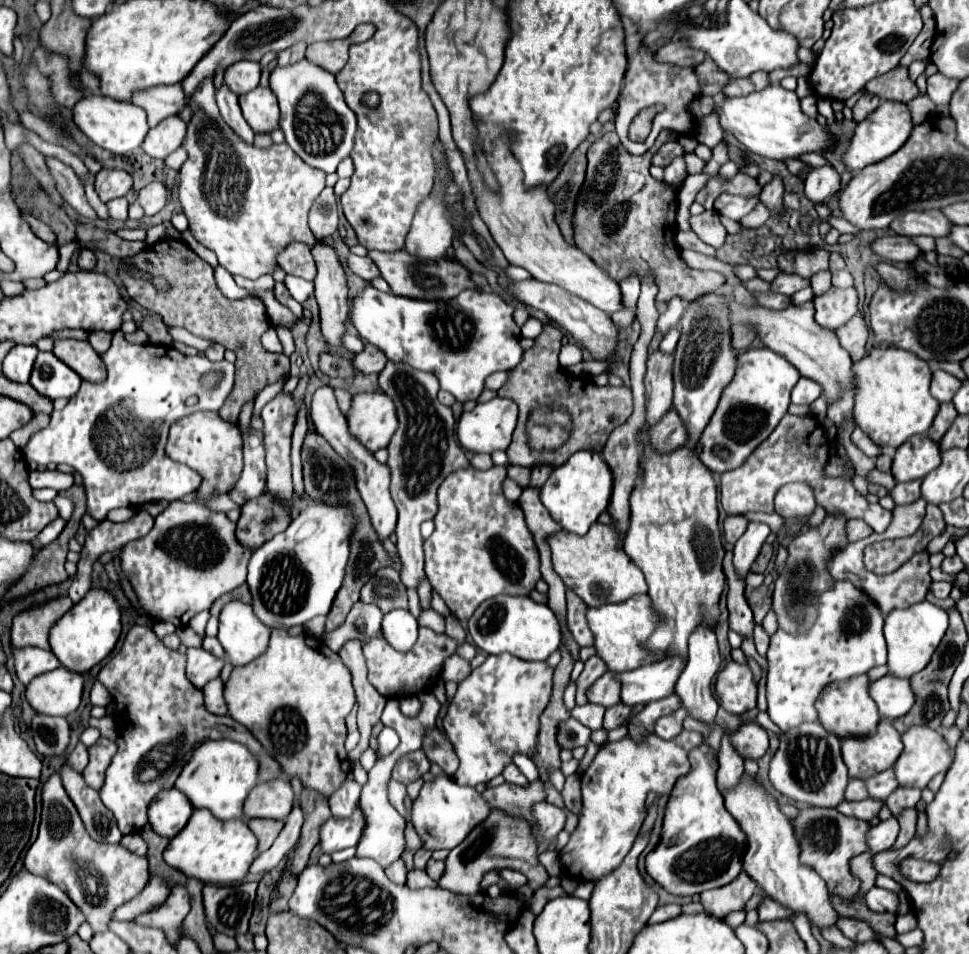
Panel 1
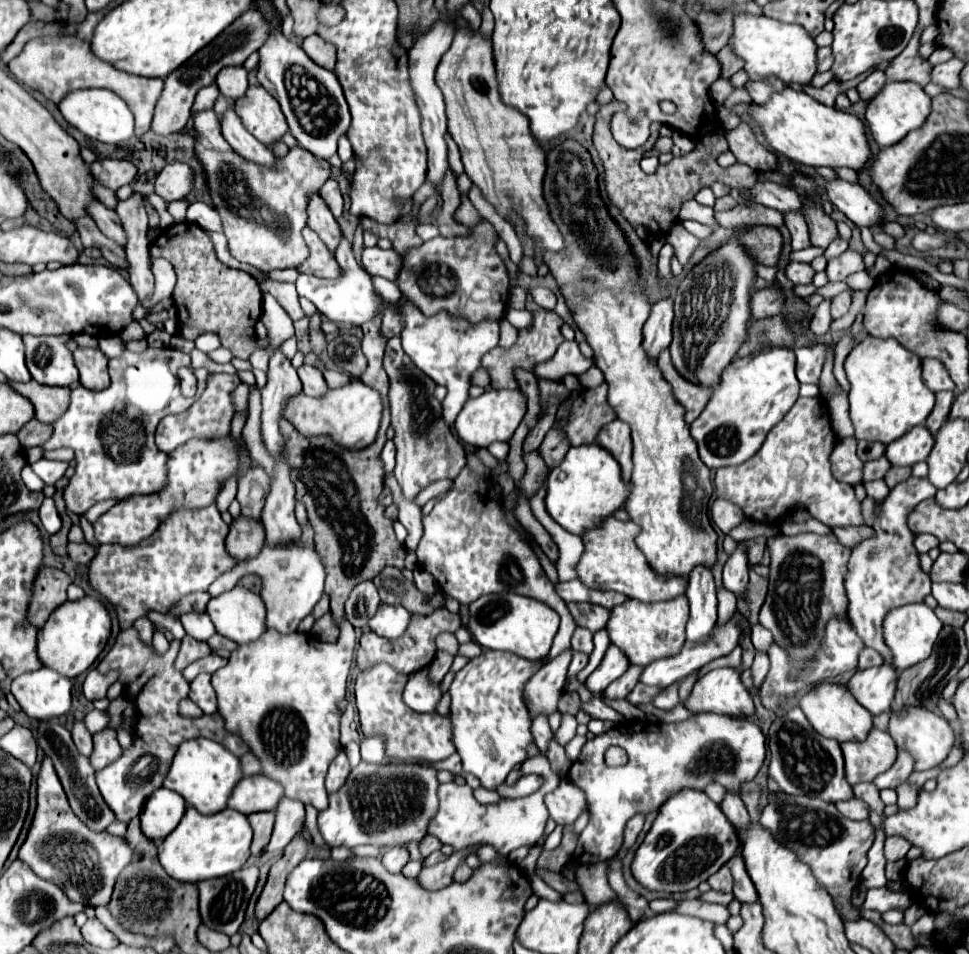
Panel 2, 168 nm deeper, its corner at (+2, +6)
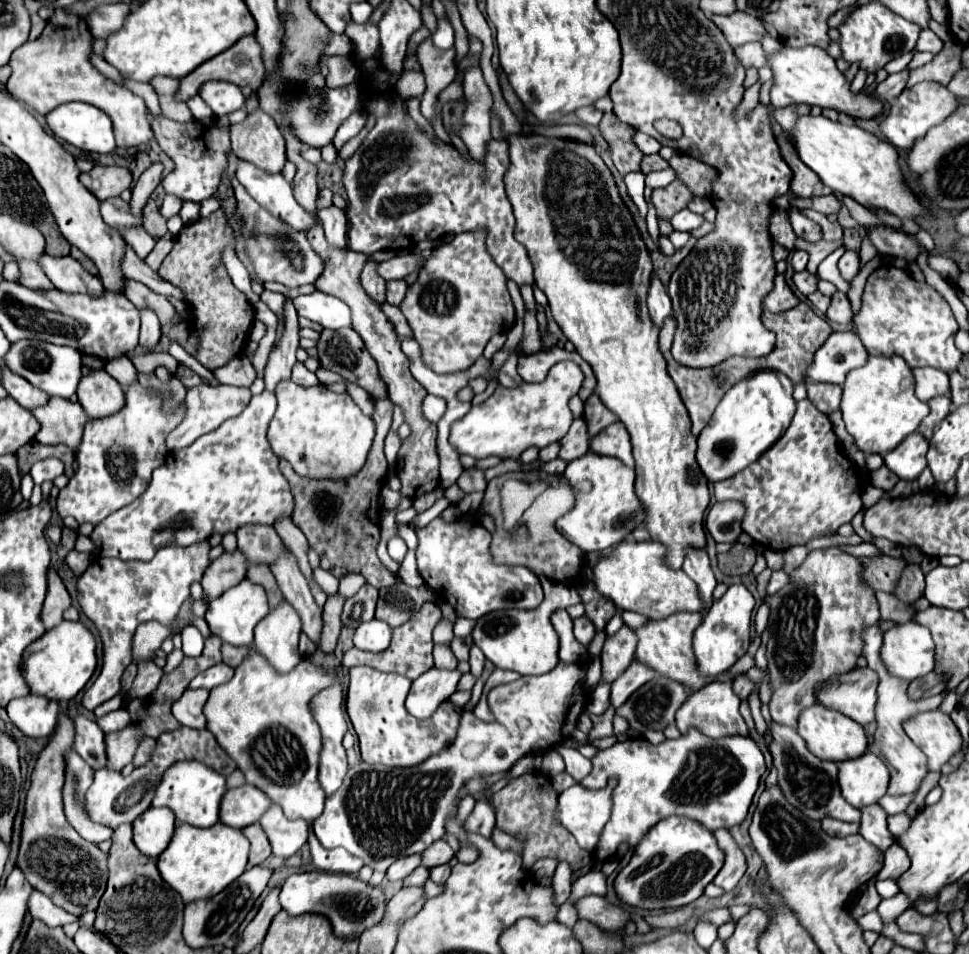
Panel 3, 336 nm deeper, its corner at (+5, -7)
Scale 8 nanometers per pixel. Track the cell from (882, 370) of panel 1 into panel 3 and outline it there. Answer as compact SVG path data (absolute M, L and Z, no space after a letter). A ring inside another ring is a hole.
M875 355L859 369L847 373L841 401L843 421L855 445L863 453L885 455L893 451L907 435L915 433L919 423L929 415L929 405L915 397L913 369L901 357Z

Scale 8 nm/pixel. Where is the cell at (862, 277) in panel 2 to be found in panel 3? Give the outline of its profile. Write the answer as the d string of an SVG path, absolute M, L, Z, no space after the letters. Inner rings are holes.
M840 246L833 253L827 256L818 266L817 278L832 282L838 291L847 293L850 285L845 281L839 272L838 261L846 251L845 247Z

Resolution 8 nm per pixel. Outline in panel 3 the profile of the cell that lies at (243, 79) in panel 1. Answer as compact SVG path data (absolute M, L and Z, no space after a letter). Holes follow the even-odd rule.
M211 81L199 89L203 101L215 111L217 117L233 113L245 105L245 97L241 89L227 81Z

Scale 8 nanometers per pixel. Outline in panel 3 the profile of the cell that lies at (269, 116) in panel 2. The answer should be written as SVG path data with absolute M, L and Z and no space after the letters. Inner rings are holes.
M261 109L249 113L243 123L231 125L231 151L271 173L279 173L287 161L283 133Z

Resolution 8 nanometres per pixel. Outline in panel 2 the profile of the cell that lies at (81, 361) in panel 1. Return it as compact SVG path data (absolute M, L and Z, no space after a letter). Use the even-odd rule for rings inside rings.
M78 348L74 352L76 368L80 370L80 384L88 390L104 390L110 386L108 358L94 348Z

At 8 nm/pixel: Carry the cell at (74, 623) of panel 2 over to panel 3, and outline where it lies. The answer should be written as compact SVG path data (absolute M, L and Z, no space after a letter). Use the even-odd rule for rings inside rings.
M63 621L61 625L49 629L23 653L23 675L31 691L39 691L39 695L47 695L49 699L59 701L73 699L95 673L95 647L97 641L93 633L79 621Z

